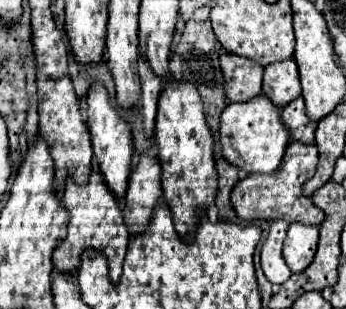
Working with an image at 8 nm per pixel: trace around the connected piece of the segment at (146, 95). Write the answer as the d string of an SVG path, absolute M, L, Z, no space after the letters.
M139 59L139 75L141 75L141 111L143 111L143 129L147 139L153 139L157 101L163 91L163 79L157 77L151 67Z

